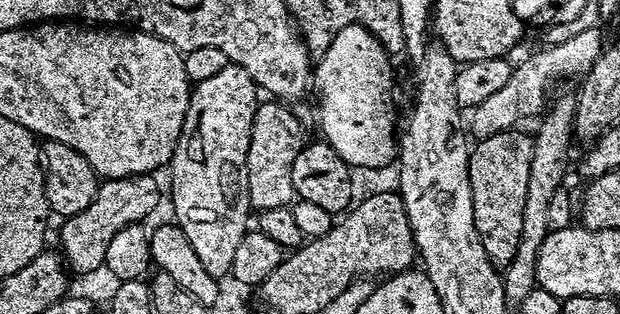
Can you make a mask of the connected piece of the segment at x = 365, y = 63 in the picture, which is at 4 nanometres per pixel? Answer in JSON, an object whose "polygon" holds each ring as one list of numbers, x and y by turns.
{"polygon":[[351,25,334,37,334,42,315,64,312,85,318,93,321,136,351,168,382,169,397,160,390,61,390,55,372,33,361,25]]}

